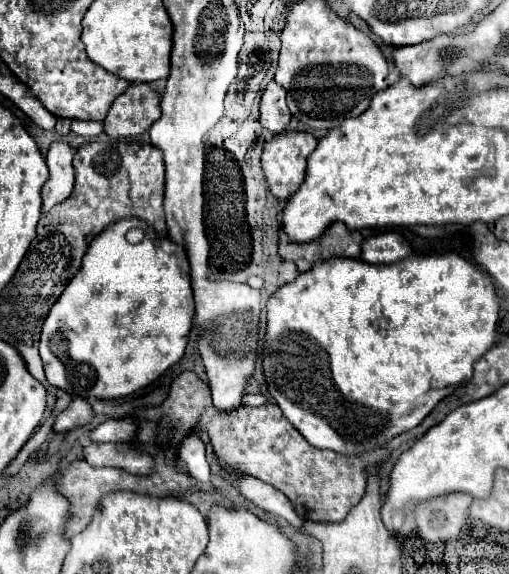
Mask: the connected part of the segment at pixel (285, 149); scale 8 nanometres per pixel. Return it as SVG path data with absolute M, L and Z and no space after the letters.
M283 132L263 146L261 166L269 190L279 200L287 200L305 176L307 156L315 150L317 138L309 132Z

